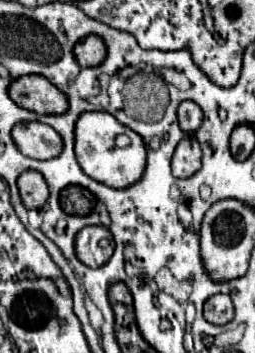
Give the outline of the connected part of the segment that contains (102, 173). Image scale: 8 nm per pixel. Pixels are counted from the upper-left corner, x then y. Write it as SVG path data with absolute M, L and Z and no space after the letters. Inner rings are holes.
M85 112L81 114L81 118L77 120L75 126L75 154L77 154L77 162L83 168L83 172L87 176L91 176L97 182L103 182L111 188L129 188L131 184L135 184L143 172L145 172L145 164L147 164L147 150L145 150L145 142L139 134L135 134L133 130L129 130L127 126L119 124L117 118L109 112ZM119 134L127 134L131 138L131 144L127 148L119 148L115 144L115 138Z

